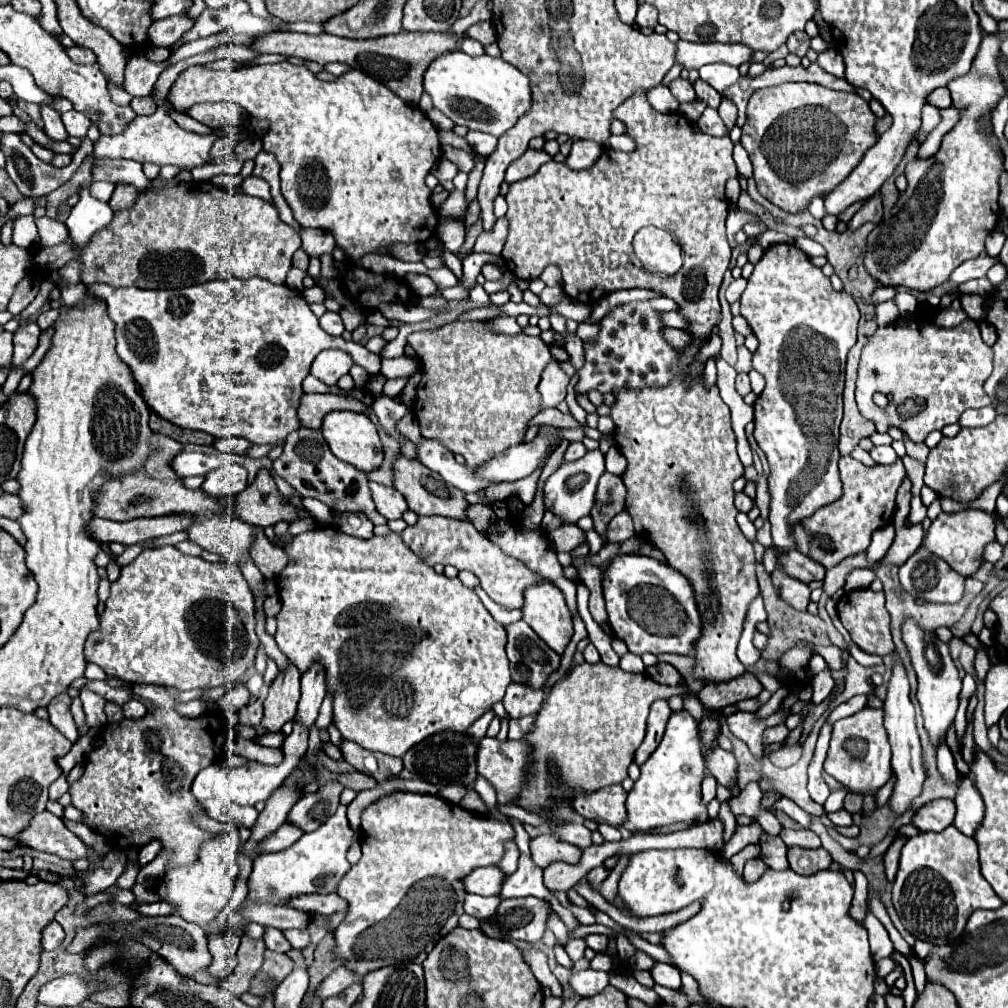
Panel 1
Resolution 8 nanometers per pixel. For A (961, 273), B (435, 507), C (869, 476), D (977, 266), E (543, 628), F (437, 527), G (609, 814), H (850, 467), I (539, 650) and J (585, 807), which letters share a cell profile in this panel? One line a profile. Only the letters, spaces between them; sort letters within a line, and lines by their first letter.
A D
B
C H
E
F
G J
I

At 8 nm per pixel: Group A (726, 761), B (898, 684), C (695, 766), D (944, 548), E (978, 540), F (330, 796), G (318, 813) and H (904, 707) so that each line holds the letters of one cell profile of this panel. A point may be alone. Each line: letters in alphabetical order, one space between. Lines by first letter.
A
B H
C
D E
F G

